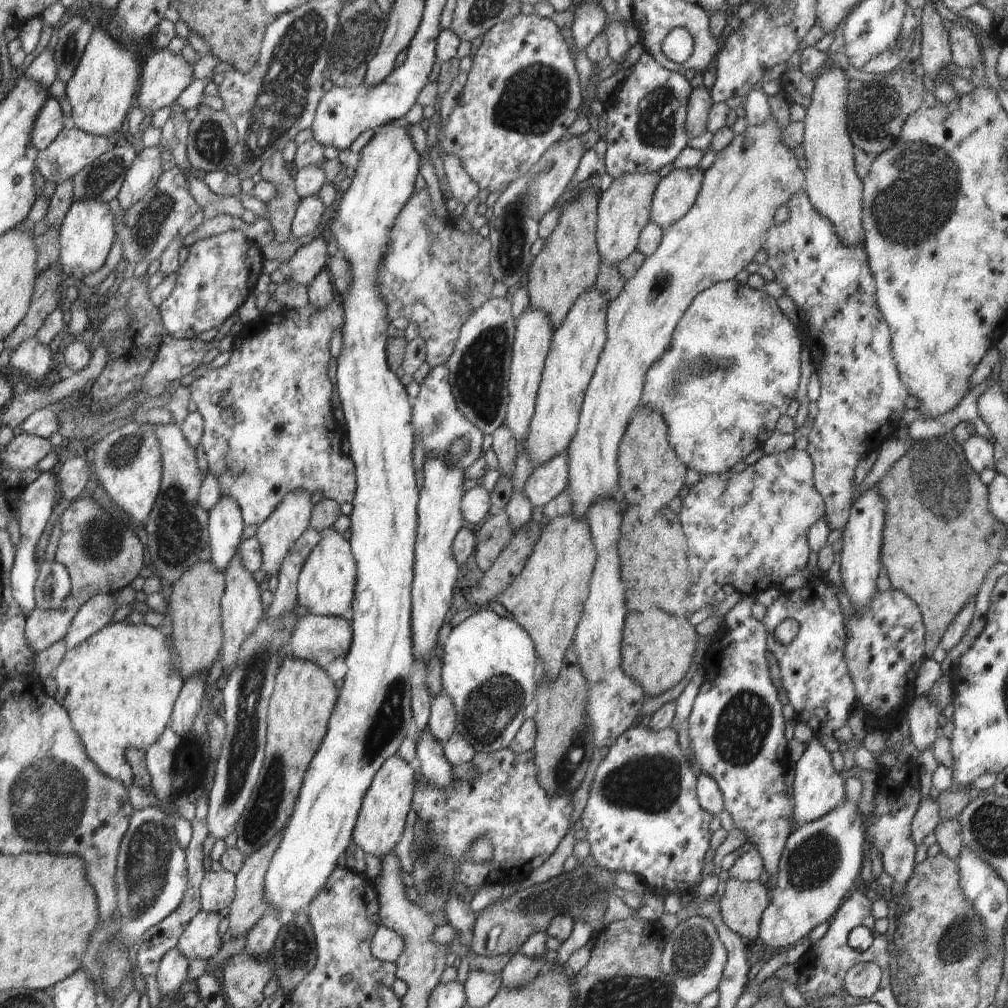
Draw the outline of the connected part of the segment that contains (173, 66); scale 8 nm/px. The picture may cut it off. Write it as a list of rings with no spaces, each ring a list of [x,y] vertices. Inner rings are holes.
[[[166,48],[152,53],[152,55],[142,63],[142,74],[140,75],[140,88],[137,90],[136,104],[140,106],[145,114],[155,112],[160,108],[171,106],[177,98],[190,86],[193,81],[193,66],[190,66],[182,57],[182,54],[172,52]]]

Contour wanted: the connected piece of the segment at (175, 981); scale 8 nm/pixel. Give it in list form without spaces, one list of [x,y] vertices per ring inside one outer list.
[[[174,945],[159,962],[156,973],[158,990],[162,992],[164,999],[169,999],[168,994],[176,992],[182,986],[182,982],[188,980],[189,960],[182,956],[182,952]]]

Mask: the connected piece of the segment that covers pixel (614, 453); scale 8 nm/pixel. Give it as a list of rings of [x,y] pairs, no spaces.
[[[770,114],[770,118],[766,118],[764,124],[760,124],[760,126],[748,126],[745,133],[734,136],[726,148],[717,152],[713,165],[703,172],[700,192],[698,193],[696,202],[692,205],[692,208],[688,210],[688,214],[682,216],[682,218],[680,218],[678,222],[674,222],[672,226],[663,229],[661,242],[658,248],[654,250],[654,254],[650,254],[650,256],[645,258],[644,263],[636,270],[634,276],[625,281],[624,288],[620,290],[620,294],[609,303],[605,316],[606,344],[604,345],[602,354],[600,354],[594,376],[592,376],[585,392],[577,432],[574,434],[574,438],[572,438],[568,447],[568,490],[566,490],[566,492],[568,492],[568,498],[570,502],[572,502],[572,510],[570,513],[574,518],[585,518],[588,508],[590,508],[600,496],[619,498],[620,484],[618,484],[618,480],[620,480],[620,474],[618,474],[617,458],[622,437],[624,436],[624,432],[626,432],[629,420],[638,409],[644,388],[644,380],[646,380],[646,372],[648,372],[648,368],[668,350],[674,329],[678,326],[680,320],[682,320],[685,310],[692,304],[697,294],[704,292],[704,290],[714,286],[714,284],[718,284],[718,282],[734,280],[736,275],[744,270],[750,262],[754,262],[754,257],[764,246],[764,240],[766,240],[768,230],[770,230],[772,224],[774,224],[774,212],[776,212],[780,206],[787,205],[788,200],[790,200],[794,192],[798,192],[800,188],[804,188],[805,176],[798,167],[798,156],[795,155],[794,150],[790,150],[790,148],[786,148],[786,146],[782,144],[782,130],[784,130],[784,127],[779,127],[776,118]]]

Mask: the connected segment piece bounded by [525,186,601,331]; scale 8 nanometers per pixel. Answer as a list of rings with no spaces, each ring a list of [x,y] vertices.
[[[597,186],[574,192],[574,200],[565,204],[559,214],[557,226],[552,234],[545,238],[540,253],[533,258],[525,283],[528,286],[529,304],[536,310],[548,314],[552,330],[558,330],[566,314],[574,306],[576,298],[590,290],[597,282],[601,264],[595,238],[597,224],[597,206],[600,191]]]

